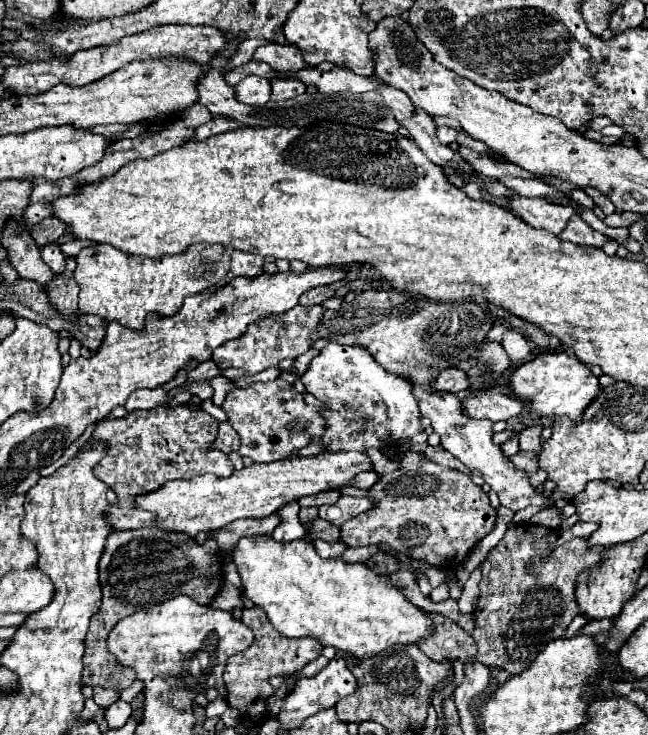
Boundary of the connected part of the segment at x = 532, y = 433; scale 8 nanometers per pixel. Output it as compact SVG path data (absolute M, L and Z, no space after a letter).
M541 424L535 426L527 426L519 432L519 444L521 450L541 450Z

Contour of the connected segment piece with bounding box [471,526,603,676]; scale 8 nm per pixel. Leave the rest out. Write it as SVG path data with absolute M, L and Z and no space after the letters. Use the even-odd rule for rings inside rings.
M529 526L509 528L481 564L481 596L473 614L475 630L471 636L479 648L477 660L485 666L507 670L511 676L525 672L551 640L565 634L571 620L579 614L575 602L577 574L589 564L597 564L603 552L601 546L589 548L585 539L574 538L547 556L555 538L537 538L529 542L533 536L527 532ZM563 574L569 574L569 578L563 578Z

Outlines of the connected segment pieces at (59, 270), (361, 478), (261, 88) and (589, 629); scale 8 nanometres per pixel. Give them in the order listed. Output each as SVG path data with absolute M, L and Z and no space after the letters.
M47 244L41 248L41 256L45 264L51 268L53 274L63 274L65 272L65 256L61 254L57 244Z
M371 470L371 472L361 472L353 480L353 486L357 486L357 488L371 488L375 482L377 482L377 474Z
M247 76L235 86L235 94L239 102L249 106L263 106L271 96L271 82L261 76Z
M593 620L593 622L587 622L581 632L595 638L595 636L599 636L603 630L607 630L611 626L613 626L613 620Z

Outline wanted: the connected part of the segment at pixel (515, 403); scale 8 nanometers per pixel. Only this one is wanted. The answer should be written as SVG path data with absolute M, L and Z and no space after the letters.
M489 390L481 396L465 398L463 402L471 418L489 418L493 422L509 420L525 410L525 402L521 402L521 398L499 394L497 390Z

